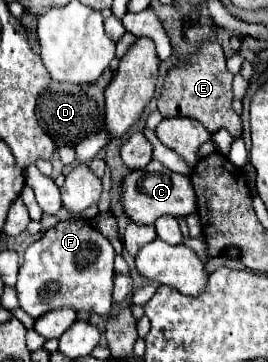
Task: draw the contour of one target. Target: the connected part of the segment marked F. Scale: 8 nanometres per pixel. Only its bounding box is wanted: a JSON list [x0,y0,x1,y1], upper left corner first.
[17,218,113,318]

